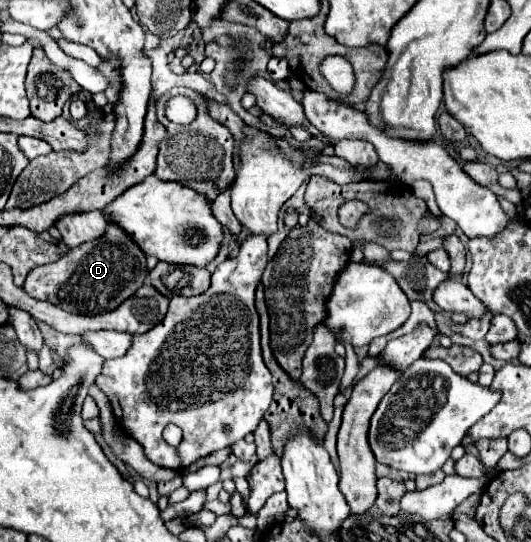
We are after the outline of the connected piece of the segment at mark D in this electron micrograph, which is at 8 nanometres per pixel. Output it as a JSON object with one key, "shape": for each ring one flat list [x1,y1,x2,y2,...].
{"shape":[[107,218,105,234,93,242,83,242,81,246,69,248,69,252,59,258,59,262,33,268,23,290,37,300,47,300,63,308,65,312,97,316,115,310,121,306,121,302,131,298,147,280,147,274,149,270,145,252,141,252,137,242,133,242,133,238,129,238,121,226]]}

